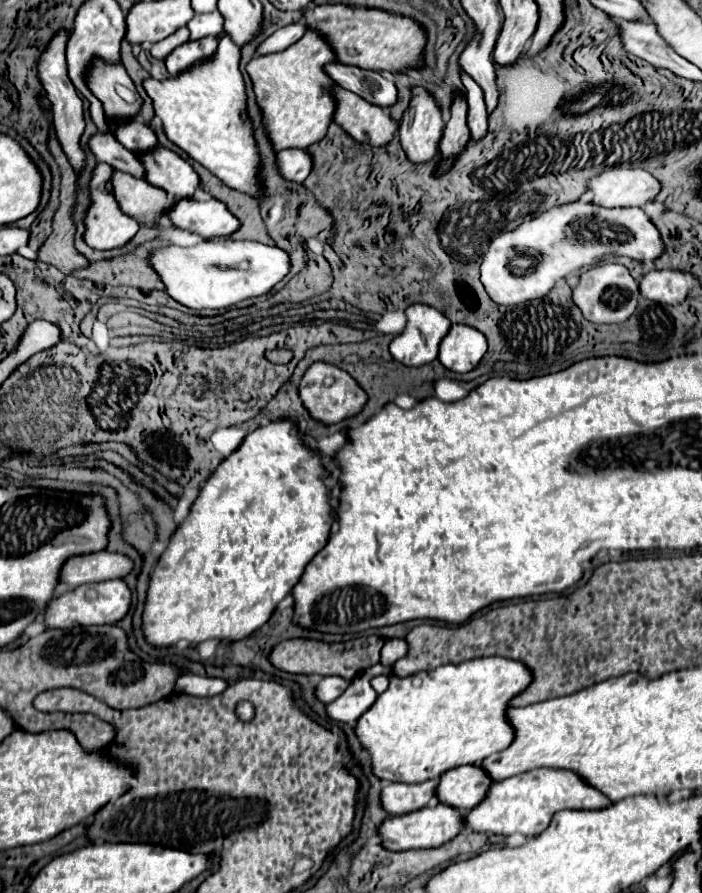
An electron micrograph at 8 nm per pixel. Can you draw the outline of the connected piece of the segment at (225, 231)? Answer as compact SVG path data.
M215 198L179 200L175 206L177 208L171 208L167 218L181 230L195 232L205 240L231 236L241 228L239 218L233 216L227 206Z

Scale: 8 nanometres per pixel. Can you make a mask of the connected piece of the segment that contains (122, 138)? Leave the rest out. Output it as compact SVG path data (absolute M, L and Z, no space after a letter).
M131 120L127 124L111 124L111 132L121 144L125 144L125 148L129 148L135 154L151 152L159 146L155 132L139 120Z

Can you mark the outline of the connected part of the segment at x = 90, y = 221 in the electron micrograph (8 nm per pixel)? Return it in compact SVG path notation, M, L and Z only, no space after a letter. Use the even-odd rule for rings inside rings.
M99 162L95 172L93 172L93 180L91 180L91 200L93 200L93 206L89 208L87 212L87 218L85 218L85 242L91 246L91 248L97 248L97 250L111 250L111 248L121 248L125 244L129 244L133 240L133 236L137 234L139 230L139 224L137 220L133 220L131 216L123 214L123 210L119 208L117 200L115 200L115 194L111 190L111 176L113 176L113 168L105 162Z

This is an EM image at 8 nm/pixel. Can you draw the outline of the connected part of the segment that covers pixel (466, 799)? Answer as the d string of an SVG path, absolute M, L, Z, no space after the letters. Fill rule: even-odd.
M477 764L445 772L439 780L439 802L469 812L479 806L495 780Z

